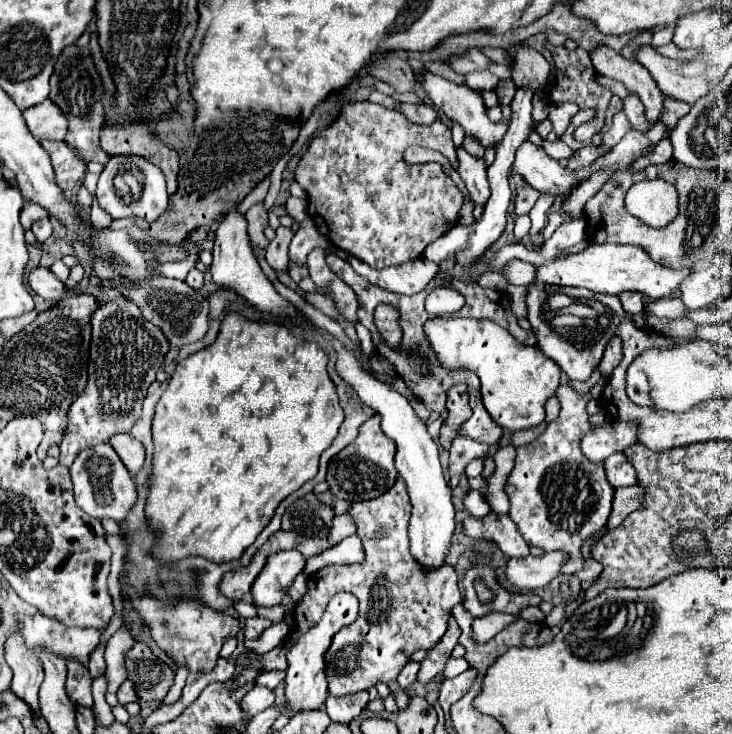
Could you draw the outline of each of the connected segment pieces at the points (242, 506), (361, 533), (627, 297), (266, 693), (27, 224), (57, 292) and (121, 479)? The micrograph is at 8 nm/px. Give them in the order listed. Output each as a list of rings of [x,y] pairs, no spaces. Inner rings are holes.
[[[228,313],[222,319],[220,333],[216,341],[202,351],[196,351],[194,355],[180,361],[166,385],[166,391],[156,403],[156,415],[152,421],[152,435],[154,435],[154,475],[150,483],[150,495],[146,503],[146,517],[150,519],[152,527],[162,533],[162,541],[154,545],[152,553],[160,561],[178,561],[186,555],[202,555],[214,563],[228,563],[242,555],[242,551],[256,541],[260,531],[268,525],[272,519],[274,509],[278,503],[288,497],[292,491],[300,489],[308,479],[312,479],[318,473],[318,459],[324,449],[332,445],[332,441],[338,435],[338,429],[344,421],[344,411],[338,405],[338,393],[336,385],[328,375],[328,355],[314,343],[304,341],[292,335],[290,327],[280,323],[268,323],[268,321],[248,321],[240,313]]]
[[[398,477],[396,483],[378,499],[350,505],[346,513],[352,515],[352,521],[356,523],[356,535],[362,539],[366,559],[352,565],[328,565],[308,577],[308,591],[294,609],[296,629],[282,645],[262,655],[264,671],[284,671],[286,655],[282,655],[282,647],[288,649],[288,645],[302,631],[320,621],[332,595],[350,591],[360,601],[360,613],[352,625],[334,635],[332,647],[326,653],[328,691],[330,695],[352,695],[376,686],[378,681],[384,681],[390,691],[394,691],[398,707],[406,707],[410,697],[396,685],[398,673],[410,661],[412,653],[430,649],[442,639],[452,607],[462,601],[458,577],[450,565],[444,565],[438,571],[422,571],[422,567],[414,563],[406,539],[410,509],[406,483],[402,483],[402,477]]]
[[[624,291],[624,293],[620,293],[618,297],[620,297],[620,301],[622,301],[624,311],[634,313],[634,315],[636,315],[636,313],[640,313],[640,311],[644,311],[642,293],[638,293],[638,291]]]
[[[254,687],[244,699],[242,699],[242,709],[248,713],[248,717],[254,717],[256,713],[264,711],[266,707],[270,707],[274,703],[276,695],[272,689],[268,687]]]
[[[36,203],[24,205],[24,209],[22,209],[22,213],[20,213],[20,221],[22,221],[24,229],[30,229],[34,221],[44,219],[44,217],[48,217],[48,211],[44,211],[44,207],[38,207]]]
[[[34,267],[34,269],[30,269],[30,273],[28,273],[28,285],[42,299],[58,301],[64,295],[64,283],[60,283],[56,279],[56,275],[50,269],[46,269],[46,267]]]
[[[110,443],[82,451],[82,455],[78,455],[78,459],[72,463],[70,473],[74,483],[74,499],[78,507],[96,519],[108,517],[120,523],[126,519],[126,515],[136,503],[136,497],[138,497],[136,483],[132,475],[126,471],[114,447],[110,447]]]

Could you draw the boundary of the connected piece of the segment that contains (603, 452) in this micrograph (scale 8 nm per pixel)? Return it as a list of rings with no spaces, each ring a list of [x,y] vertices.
[[[614,421],[582,437],[582,451],[592,461],[606,461],[612,453],[626,451],[638,443],[638,423],[636,421]]]

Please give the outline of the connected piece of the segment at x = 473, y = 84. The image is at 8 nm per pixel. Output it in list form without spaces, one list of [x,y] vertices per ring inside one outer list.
[[[472,71],[464,75],[464,83],[476,91],[490,91],[498,85],[498,77],[494,77],[490,71]]]

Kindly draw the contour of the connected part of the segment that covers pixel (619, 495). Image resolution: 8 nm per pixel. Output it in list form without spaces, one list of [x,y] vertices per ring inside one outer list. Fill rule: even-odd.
[[[640,485],[618,489],[614,493],[614,503],[612,503],[612,513],[610,513],[610,519],[608,519],[608,527],[610,529],[618,527],[626,519],[626,515],[640,509],[642,507],[642,495],[644,495],[644,489]]]

